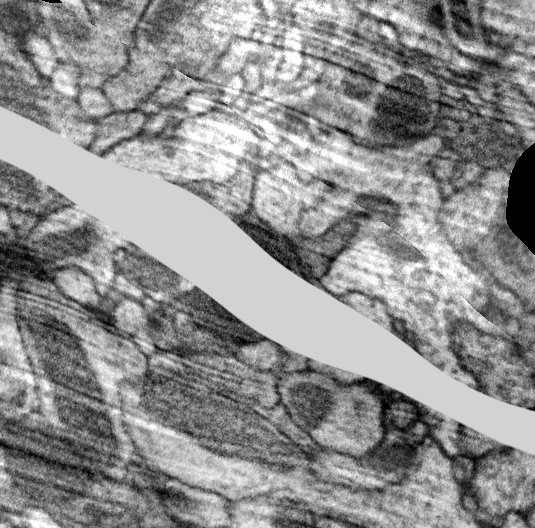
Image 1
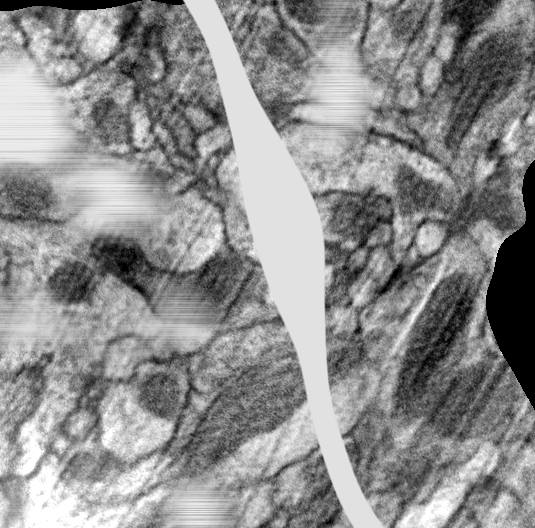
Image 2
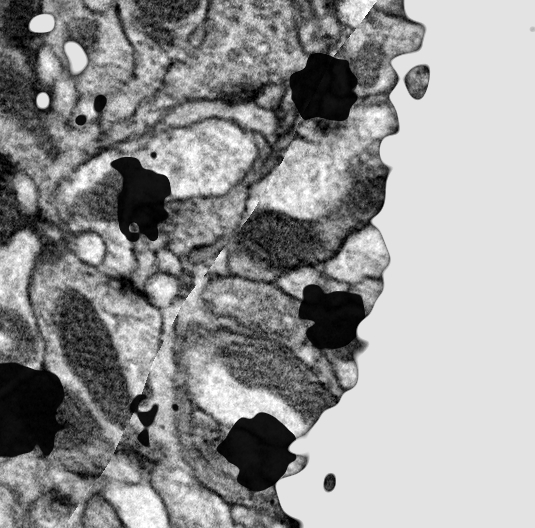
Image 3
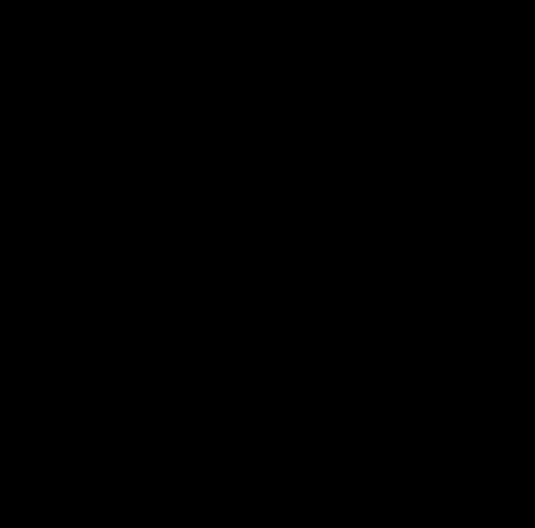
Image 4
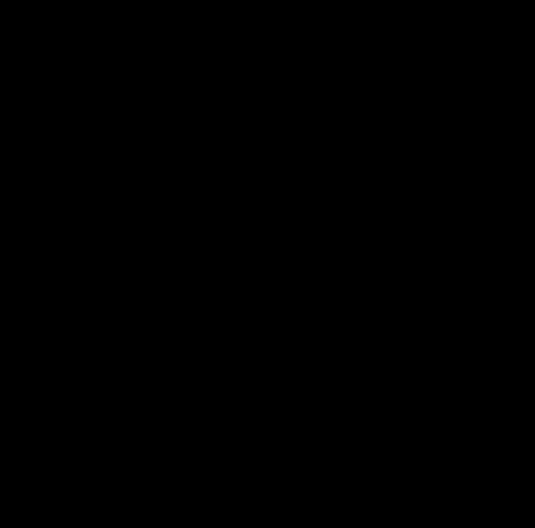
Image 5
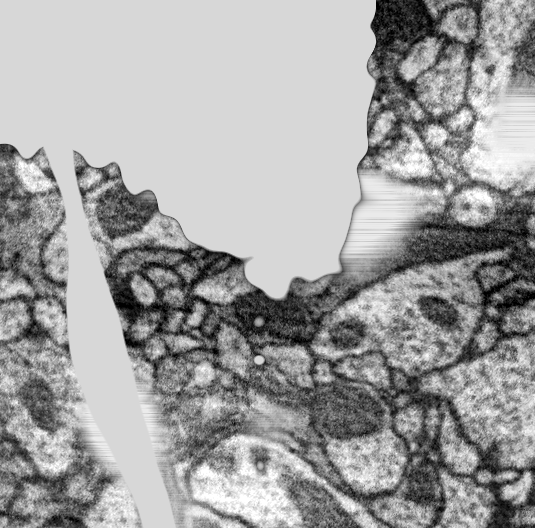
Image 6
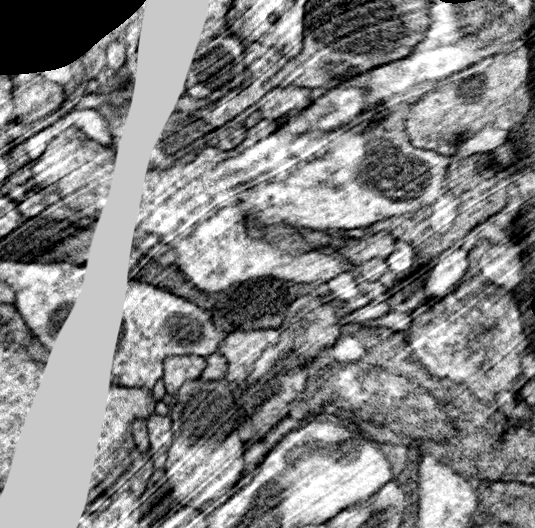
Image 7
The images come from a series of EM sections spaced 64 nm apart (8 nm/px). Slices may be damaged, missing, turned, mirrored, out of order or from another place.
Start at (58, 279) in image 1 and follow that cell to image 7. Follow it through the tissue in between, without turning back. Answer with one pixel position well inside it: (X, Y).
(450, 268)

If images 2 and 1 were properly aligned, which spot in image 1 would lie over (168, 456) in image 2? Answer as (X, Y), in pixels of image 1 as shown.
(327, 459)

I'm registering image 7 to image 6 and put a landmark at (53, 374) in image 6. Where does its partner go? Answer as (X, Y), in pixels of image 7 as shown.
(456, 325)

